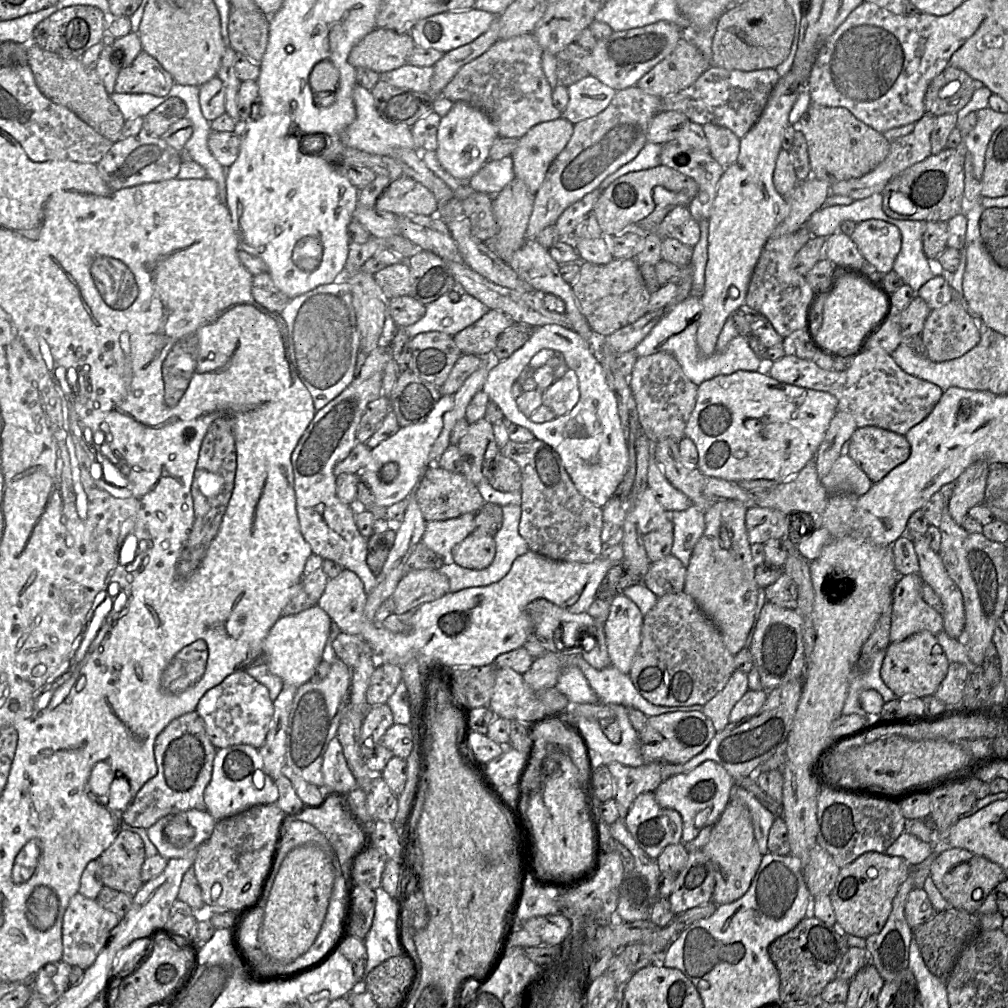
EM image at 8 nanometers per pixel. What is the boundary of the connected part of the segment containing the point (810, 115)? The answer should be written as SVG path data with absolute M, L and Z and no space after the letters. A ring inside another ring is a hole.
M810 103L798 121L808 148L811 177L831 184L860 178L881 164L890 152L883 133L877 132L843 107L827 107Z

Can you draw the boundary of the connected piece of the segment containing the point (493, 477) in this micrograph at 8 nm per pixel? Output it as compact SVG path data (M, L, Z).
M498 454L488 471L486 482L499 491L520 491L522 484L520 468L512 459Z

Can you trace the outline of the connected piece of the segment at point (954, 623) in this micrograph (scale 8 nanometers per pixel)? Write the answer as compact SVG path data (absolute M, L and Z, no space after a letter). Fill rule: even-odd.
M925 535L912 540L919 561L919 574L923 582L927 583L941 600L944 631L957 639L965 625L962 593L947 572L939 553L930 547Z

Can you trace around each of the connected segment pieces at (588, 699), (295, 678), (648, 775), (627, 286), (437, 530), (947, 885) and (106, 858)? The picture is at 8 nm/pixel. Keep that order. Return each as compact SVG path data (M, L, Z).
M575 666L562 669L555 685L570 703L596 703L598 697L591 689L582 671Z
M318 605L291 616L281 616L269 630L263 644L263 655L269 670L280 677L284 684L300 687L310 681L315 668L322 661L323 651L331 630L332 620Z
M618 762L607 764L615 783L615 799L623 822L634 800L641 793L654 792L664 780L661 772L662 763L667 762L645 762L638 767Z
M632 258L613 259L607 264L581 262L577 280L572 284L581 312L598 338L605 338L649 312L648 290L639 264Z
M475 513L426 523L421 541L436 554L449 559L452 549L475 529Z
M950 848L939 854L931 865L930 877L943 898L952 908L964 910L971 914L977 914L978 909L982 906L987 896L1000 882L1007 879L1001 866L962 848Z
M122 830L97 859L103 885L134 896L143 885L141 869L146 859L142 838Z

